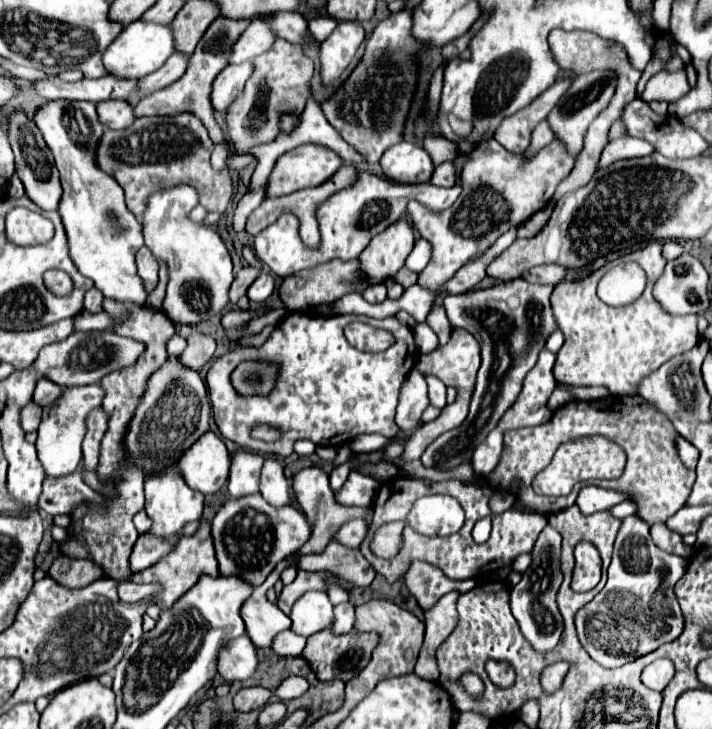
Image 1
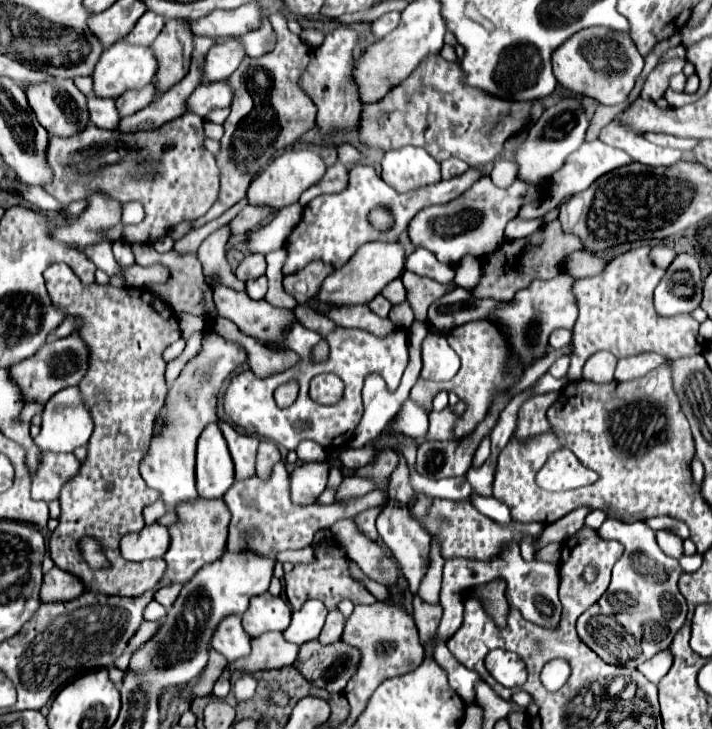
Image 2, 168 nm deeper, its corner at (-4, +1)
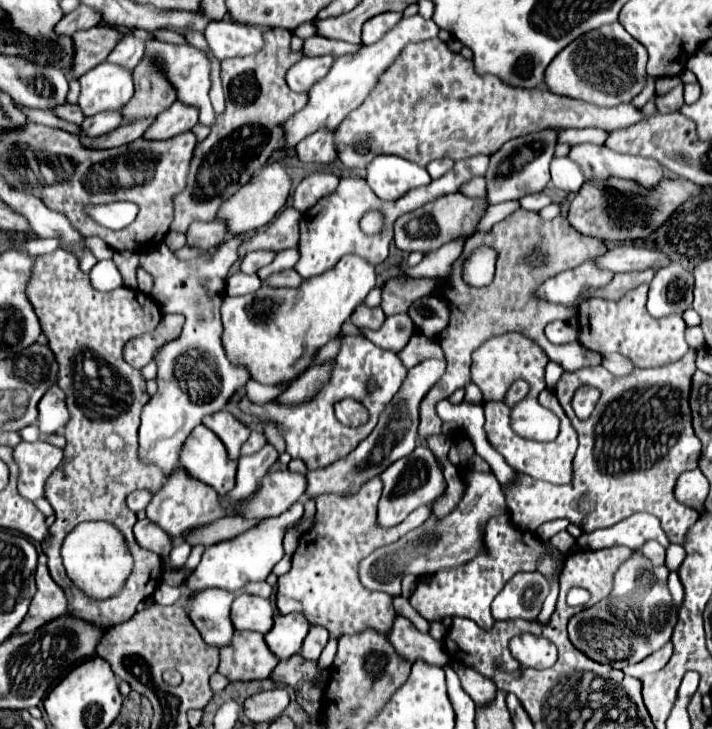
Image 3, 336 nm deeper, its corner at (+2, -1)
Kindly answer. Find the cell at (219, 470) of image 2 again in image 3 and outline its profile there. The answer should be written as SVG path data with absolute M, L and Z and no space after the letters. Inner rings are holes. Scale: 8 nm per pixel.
M197 425L181 447L181 465L199 481L211 485L217 495L227 495L235 487L237 461L229 459L225 445L205 425Z

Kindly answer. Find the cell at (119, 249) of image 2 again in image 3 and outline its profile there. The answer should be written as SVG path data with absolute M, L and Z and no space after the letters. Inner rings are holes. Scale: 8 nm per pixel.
M105 259L105 261L99 261L91 273L89 273L89 279L91 279L91 285L93 289L105 293L105 291L113 291L113 289L119 289L123 287L123 279L121 279L121 273L117 271L115 263L111 259Z

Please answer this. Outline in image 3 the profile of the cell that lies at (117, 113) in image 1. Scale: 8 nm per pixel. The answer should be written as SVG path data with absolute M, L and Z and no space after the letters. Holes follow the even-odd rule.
M69 103L57 105L57 107L53 107L51 111L53 111L55 117L59 117L59 119L63 119L63 121L69 121L69 123L75 123L75 125L79 125L79 123L85 119L85 117L81 115L81 109L77 109L75 105L69 105Z

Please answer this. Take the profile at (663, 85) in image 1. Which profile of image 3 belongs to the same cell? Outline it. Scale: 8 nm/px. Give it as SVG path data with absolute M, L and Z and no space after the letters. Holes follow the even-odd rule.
M683 85L673 87L665 95L655 95L655 105L659 113L675 113L683 107Z

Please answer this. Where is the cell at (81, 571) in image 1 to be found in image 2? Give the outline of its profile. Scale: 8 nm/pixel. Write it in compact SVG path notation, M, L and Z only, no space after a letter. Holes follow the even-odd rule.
M53 567L45 577L41 585L41 599L43 601L71 601L75 595L83 593L85 585L79 577L71 575L69 571L63 571L59 567Z

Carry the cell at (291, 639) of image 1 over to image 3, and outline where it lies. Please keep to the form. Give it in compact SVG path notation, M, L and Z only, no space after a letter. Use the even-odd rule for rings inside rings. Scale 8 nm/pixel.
M235 631L231 643L221 647L219 673L229 681L261 681L267 679L279 663L269 651L261 633Z

